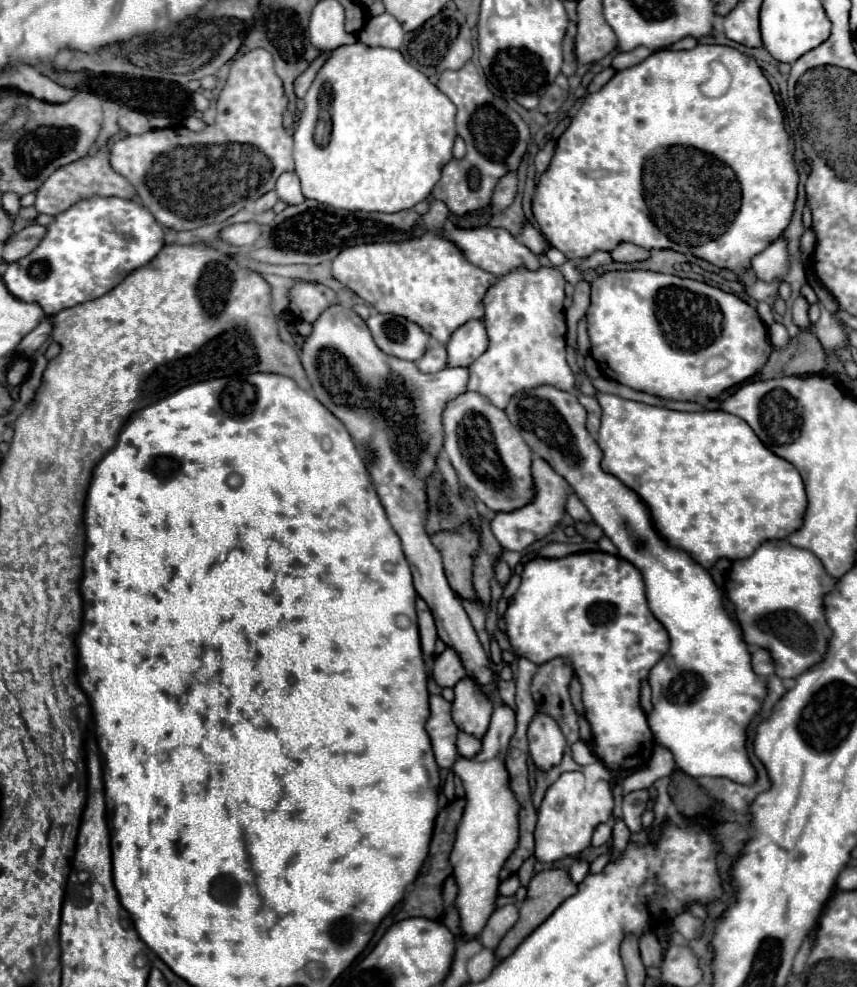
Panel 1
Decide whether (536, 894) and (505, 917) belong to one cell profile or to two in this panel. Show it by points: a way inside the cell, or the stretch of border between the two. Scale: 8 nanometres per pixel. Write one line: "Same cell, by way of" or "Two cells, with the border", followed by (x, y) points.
Two cells, with the border (495, 952), (501, 939), (519, 920), (517, 904)

